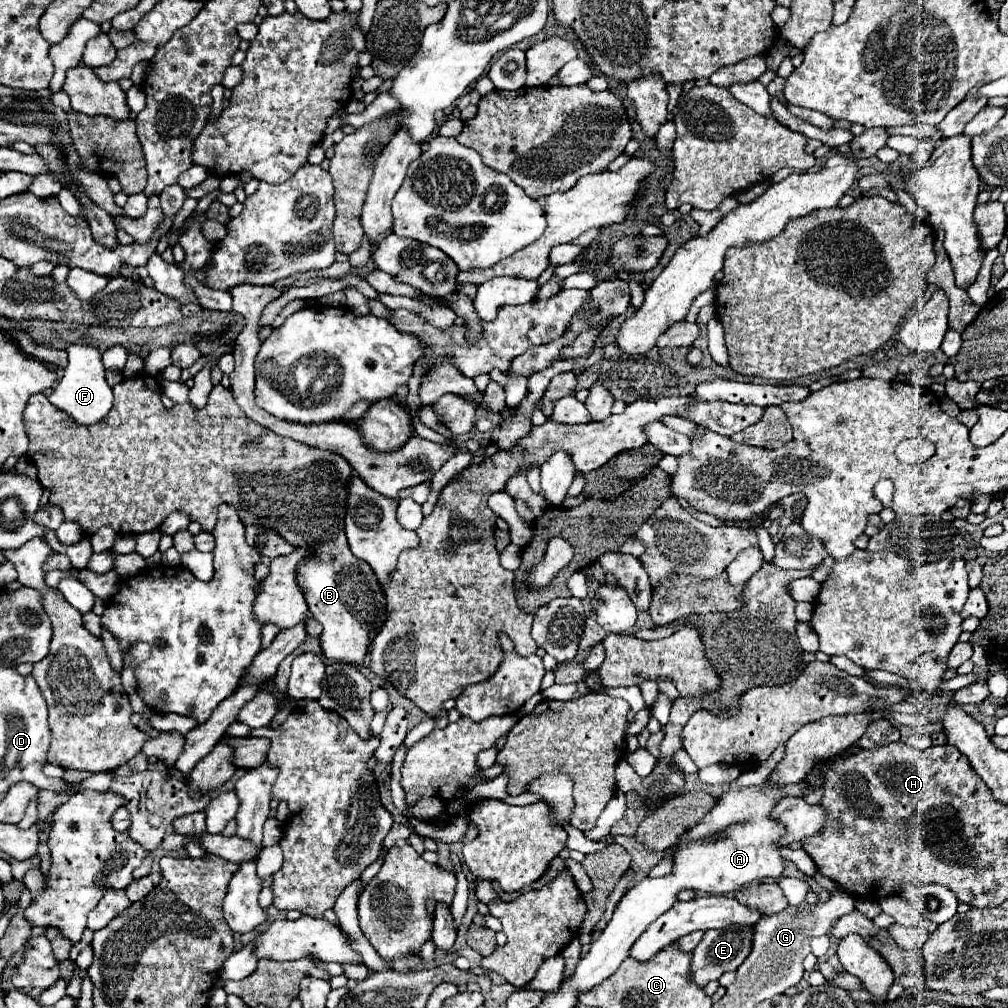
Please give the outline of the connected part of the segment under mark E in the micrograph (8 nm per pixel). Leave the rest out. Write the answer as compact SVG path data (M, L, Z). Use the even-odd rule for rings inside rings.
M725 927L705 931L703 941L693 951L693 981L705 987L725 971L737 971L753 949L753 927Z

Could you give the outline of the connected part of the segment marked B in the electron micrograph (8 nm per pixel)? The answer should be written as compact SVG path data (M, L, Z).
M137 375L133 379L121 381L119 385L113 387L113 407L109 411L109 415L105 419L101 419L101 423L93 423L89 427L81 427L79 423L73 423L73 419L69 419L69 415L61 415L61 411L57 411L57 407L53 407L53 403L47 401L47 397L43 393L37 393L29 399L27 409L25 409L25 425L27 425L27 433L29 433L29 451L27 455L31 457L31 461L35 461L35 467L39 469L39 481L43 487L47 487L51 491L49 501L59 505L65 513L65 521L75 521L81 525L83 533L87 537L95 535L101 527L111 527L117 535L141 535L153 529L159 529L159 525L167 519L167 515L171 515L173 511L183 511L189 515L191 521L197 521L205 531L213 531L215 527L215 515L217 515L217 507L221 503L229 503L237 509L239 519L243 521L243 525L257 525L257 527L269 527L273 531L277 531L287 543L293 543L295 547L305 547L309 551L309 555L305 555L305 559L301 559L299 567L297 567L297 583L303 589L305 601L309 605L311 615L315 617L315 621L319 621L323 625L323 633L321 633L321 649L323 655L327 659L339 661L339 663L361 663L367 647L371 643L369 639L369 629L373 625L381 625L387 617L385 613L385 595L375 579L375 573L371 571L371 567L357 559L349 545L347 545L347 537L345 537L345 511L347 511L347 495L349 495L349 483L353 479L353 467L349 465L347 459L341 459L341 455L331 453L331 451L321 451L317 447L305 447L303 443L297 443L289 437L279 437L273 431L269 431L267 427L261 427L259 423L253 423L243 411L241 407L237 407L233 395L229 389L225 389L221 383L213 387L211 397L207 401L205 409L195 409L191 403L183 403L183 405L175 405L171 409L163 406L159 401L161 397L161 385L157 379L151 379L149 375Z

